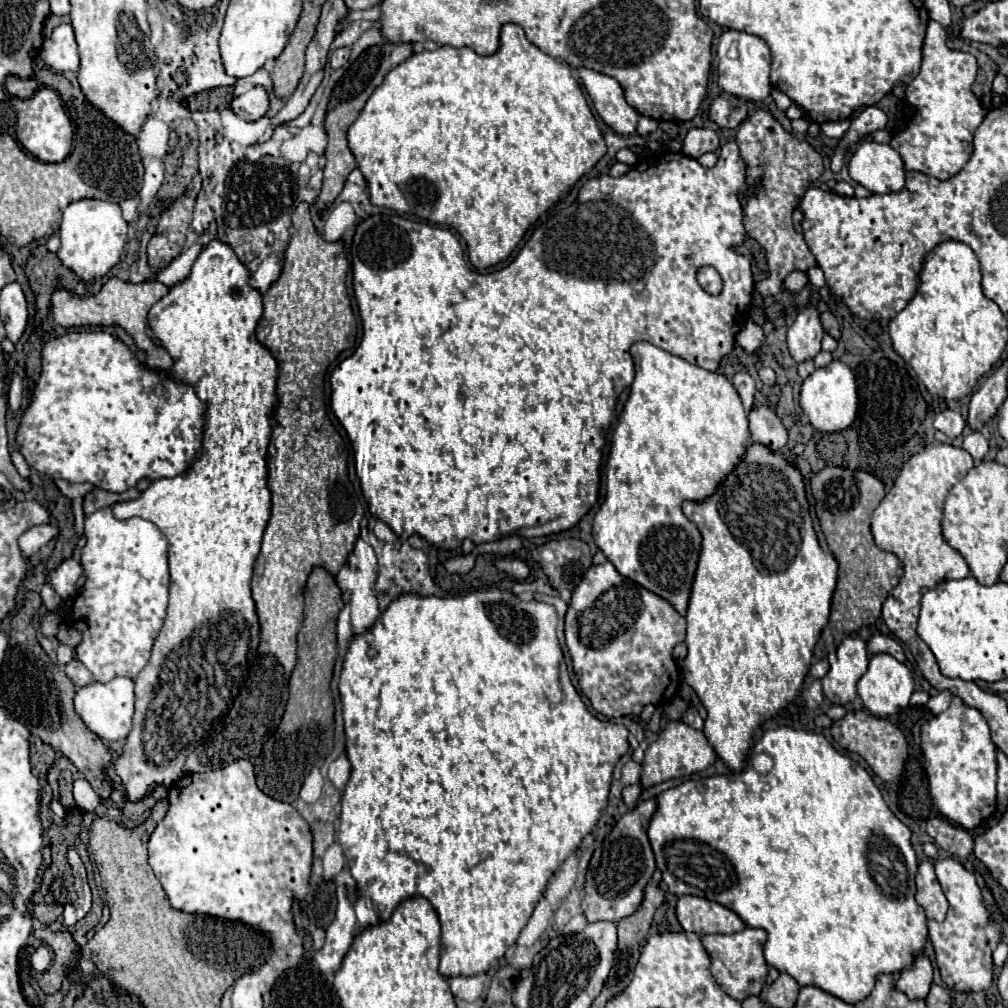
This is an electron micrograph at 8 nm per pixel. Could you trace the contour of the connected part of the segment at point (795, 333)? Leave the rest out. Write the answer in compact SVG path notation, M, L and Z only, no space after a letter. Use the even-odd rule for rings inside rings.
M812 292L812 302L806 306L794 320L794 324L788 328L788 348L796 362L804 362L814 358L820 352L820 342L824 336L824 328L820 324L818 308L814 308L820 302L820 294Z

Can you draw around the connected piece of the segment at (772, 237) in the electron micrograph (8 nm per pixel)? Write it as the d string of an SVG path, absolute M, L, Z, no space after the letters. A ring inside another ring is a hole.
M766 110L754 112L740 124L736 144L746 162L746 182L750 184L744 208L744 228L746 234L764 248L766 256L769 276L755 284L755 290L765 298L781 291L780 280L784 280L792 270L806 272L816 264L810 248L804 242L804 236L794 232L792 212L806 188L822 176L824 166L822 156L812 144L796 140L796 136L786 132Z

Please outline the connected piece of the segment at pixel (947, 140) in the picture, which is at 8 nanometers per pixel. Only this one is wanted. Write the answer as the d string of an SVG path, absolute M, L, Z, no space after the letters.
M930 20L924 40L924 60L918 76L906 88L906 98L914 108L906 128L892 136L890 146L900 152L906 170L918 170L938 180L956 176L972 156L972 136L986 116L986 108L972 94L970 86L976 78L976 58L946 46L948 30Z

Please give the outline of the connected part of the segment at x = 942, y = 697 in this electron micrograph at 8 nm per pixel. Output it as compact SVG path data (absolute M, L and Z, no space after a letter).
M944 690L944 692L940 692L938 696L932 696L930 700L928 700L928 708L930 708L930 712L932 714L940 714L940 712L944 712L946 708L948 708L948 704L950 704L950 700L952 700L952 694L948 692L948 690Z

